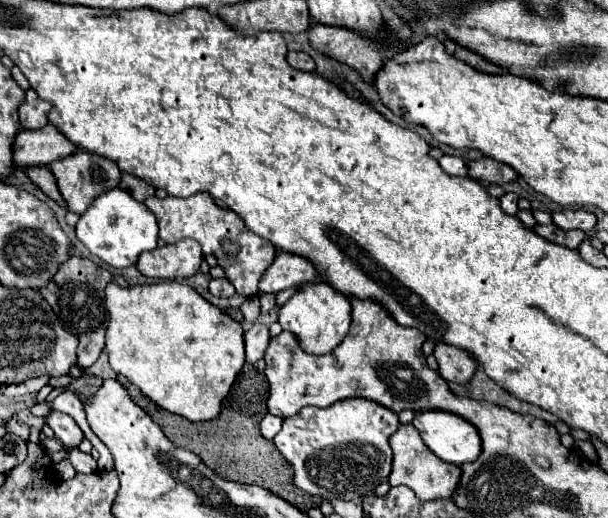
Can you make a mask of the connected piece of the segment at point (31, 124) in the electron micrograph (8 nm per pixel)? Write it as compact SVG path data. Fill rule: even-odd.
M27 90L27 98L25 98L25 102L21 104L21 108L19 108L19 118L21 118L23 128L39 130L39 128L43 128L45 124L49 124L49 118L47 118L49 110L51 110L51 102L41 100L41 98L37 96L37 92Z

